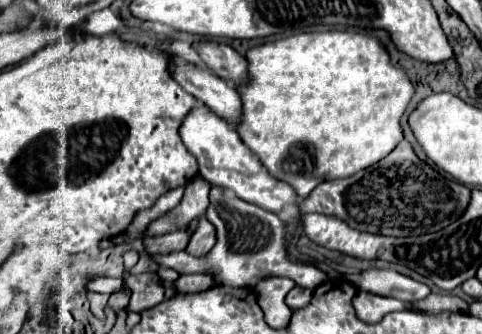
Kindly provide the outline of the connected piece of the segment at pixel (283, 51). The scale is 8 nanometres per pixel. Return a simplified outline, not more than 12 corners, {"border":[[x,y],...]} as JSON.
{"border":[[370,35],[252,47],[240,139],[300,197],[384,159],[414,95]]}

